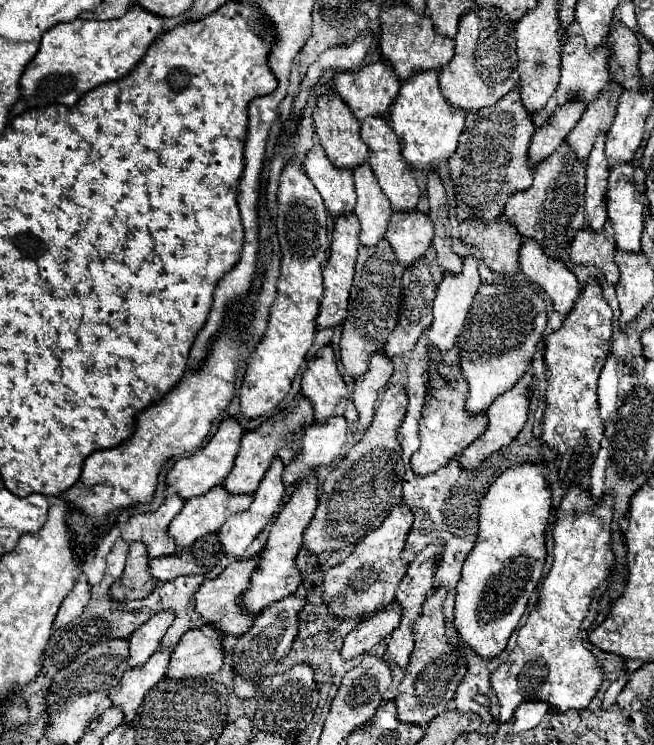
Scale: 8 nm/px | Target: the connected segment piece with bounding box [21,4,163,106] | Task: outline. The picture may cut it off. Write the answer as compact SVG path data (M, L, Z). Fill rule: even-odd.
M131 4L131 8L113 20L73 20L55 24L43 34L37 56L25 68L21 78L23 98L29 106L65 104L73 106L85 92L99 84L127 76L143 58L153 40L163 32L163 18Z

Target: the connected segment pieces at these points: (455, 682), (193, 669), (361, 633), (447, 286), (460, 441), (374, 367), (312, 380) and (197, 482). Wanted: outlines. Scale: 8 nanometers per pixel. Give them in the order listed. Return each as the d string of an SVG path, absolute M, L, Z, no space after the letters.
M439 588L429 596L423 604L423 612L413 624L415 632L415 648L411 652L409 664L405 668L405 678L399 684L399 692L395 696L397 704L397 718L407 724L417 724L417 726L427 726L433 718L437 718L441 712L447 710L449 702L453 700L453 694L465 676L465 666L467 666L467 654L469 646L461 644L461 640L455 640L453 644L449 642L445 634L445 616L443 616L443 600L445 600L445 590Z
M203 626L181 636L171 652L167 678L205 678L215 674L221 664L221 634L211 626Z
M393 602L385 610L375 612L369 618L363 618L347 636L341 648L341 656L345 660L353 660L365 652L369 652L375 644L385 640L399 624L401 610Z
M467 256L465 262L463 262L463 272L457 274L457 276L451 276L451 274L445 274L443 282L439 284L437 288L437 296L433 300L433 322L431 326L425 330L425 336L427 336L427 346L429 348L435 348L439 352L449 352L455 342L457 342L457 336L463 328L463 322L465 322L465 316L471 308L471 302L473 302L473 296L477 292L477 288L481 286L481 278L479 278L479 272L477 272L477 260L473 256Z
M457 346L453 348L453 366L441 364L441 370L429 372L431 380L431 392L425 398L425 406L421 412L419 422L419 438L421 446L411 456L411 470L415 476L427 476L439 468L443 468L449 460L453 460L457 454L461 454L481 432L487 428L485 414L479 416L465 416L465 394L467 394L467 382L461 376L459 370L459 358L457 358Z
M375 352L373 358L369 360L369 370L355 380L355 390L353 390L353 404L359 414L359 432L365 432L367 426L371 424L371 418L375 414L375 402L379 396L379 388L383 388L393 372L391 360L381 352Z
M329 346L319 350L317 356L307 364L301 380L301 394L313 404L315 422L325 424L329 418L345 414L347 388Z
M227 418L219 424L217 432L213 434L213 438L209 440L209 444L205 448L201 448L199 452L195 452L193 456L187 456L187 458L181 458L173 464L173 468L167 472L165 476L165 486L167 486L167 492L173 492L177 494L179 498L183 500L189 500L193 496L201 496L205 492L209 492L211 488L215 486L221 486L223 480L227 478L227 474L231 472L233 468L233 460L235 460L235 454L239 450L239 442L241 442L241 436L243 436L243 428L237 424L237 420L233 418Z

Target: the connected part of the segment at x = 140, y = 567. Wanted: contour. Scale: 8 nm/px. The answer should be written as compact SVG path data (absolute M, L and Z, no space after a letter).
M135 542L131 544L131 550L127 554L127 566L123 576L111 586L111 596L115 600L133 600L133 598L145 598L149 596L157 580L149 576L149 556L145 550L145 544Z

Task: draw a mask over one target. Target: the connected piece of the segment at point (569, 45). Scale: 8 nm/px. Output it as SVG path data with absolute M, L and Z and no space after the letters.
M581 36L569 38L563 44L563 54L561 54L561 80L559 80L559 86L555 92L557 106L563 106L571 100L581 100L583 104L591 104L593 100L597 100L599 92L609 82L607 58L609 58L609 50L605 46L589 52L589 50L585 50L585 40Z

